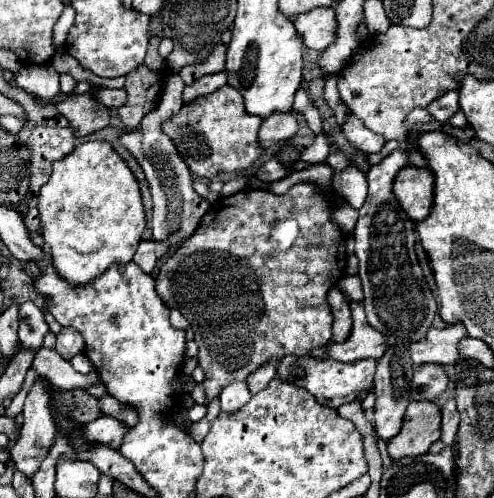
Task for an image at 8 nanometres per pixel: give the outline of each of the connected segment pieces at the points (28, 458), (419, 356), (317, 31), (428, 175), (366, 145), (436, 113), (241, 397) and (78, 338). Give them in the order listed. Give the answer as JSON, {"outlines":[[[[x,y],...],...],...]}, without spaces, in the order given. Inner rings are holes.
{"outlines":[[[[37,378],[35,384],[31,386],[25,406],[23,406],[23,428],[21,428],[21,438],[19,442],[11,448],[11,460],[15,462],[17,470],[21,470],[25,476],[33,476],[35,470],[39,468],[41,460],[47,456],[49,448],[53,446],[55,434],[57,434],[57,426],[53,422],[53,416],[49,412],[49,390],[51,390],[51,382],[47,378]]],[[[453,324],[445,326],[443,330],[439,328],[429,328],[427,336],[415,344],[411,344],[411,360],[415,364],[455,364],[459,360],[459,350],[457,344],[461,338],[465,338],[467,332],[463,324]]],[[[315,8],[313,12],[293,16],[291,22],[295,24],[295,30],[301,36],[305,48],[309,50],[321,52],[335,40],[337,20],[333,8]]],[[[407,166],[395,178],[395,196],[407,216],[415,222],[421,222],[429,216],[433,206],[433,172],[429,168]]],[[[349,116],[349,120],[343,126],[343,136],[365,154],[381,152],[381,148],[385,146],[383,136],[371,132],[357,116]]],[[[447,92],[439,100],[433,100],[427,106],[427,112],[437,120],[437,122],[447,122],[455,112],[459,110],[457,102],[457,92]]],[[[231,382],[227,388],[221,390],[221,410],[235,412],[235,408],[241,408],[251,400],[251,392],[247,388],[247,382]]],[[[61,328],[61,332],[57,334],[57,346],[55,346],[55,350],[65,360],[71,360],[73,356],[81,354],[83,348],[85,348],[83,336],[77,330],[73,330],[73,328]]]]}

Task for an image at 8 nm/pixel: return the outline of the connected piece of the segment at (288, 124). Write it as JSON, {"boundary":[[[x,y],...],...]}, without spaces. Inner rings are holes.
{"boundary":[[[275,114],[263,120],[257,140],[261,148],[269,148],[277,142],[285,142],[297,132],[297,120],[295,114]]]}

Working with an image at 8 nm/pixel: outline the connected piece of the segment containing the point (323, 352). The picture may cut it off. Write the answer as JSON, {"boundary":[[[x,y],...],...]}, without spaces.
{"boundary":[[[349,302],[351,312],[353,312],[353,330],[351,336],[337,344],[337,342],[329,342],[327,348],[317,348],[315,352],[309,352],[309,356],[313,358],[333,358],[339,362],[355,362],[355,360],[379,360],[379,356],[383,356],[383,352],[387,350],[387,340],[383,340],[381,332],[377,332],[375,328],[371,328],[371,324],[367,324],[363,306],[359,302]]]}

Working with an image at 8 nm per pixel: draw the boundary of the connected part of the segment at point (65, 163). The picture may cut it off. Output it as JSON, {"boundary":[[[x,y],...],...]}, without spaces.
{"boundary":[[[109,142],[79,144],[71,154],[53,164],[53,174],[39,192],[39,214],[45,238],[43,250],[53,256],[57,272],[71,284],[85,284],[101,276],[113,262],[119,262],[121,266],[131,262],[145,230],[145,208],[139,182]]]}

